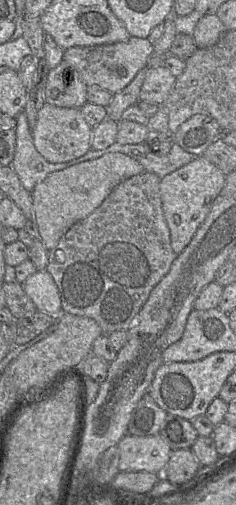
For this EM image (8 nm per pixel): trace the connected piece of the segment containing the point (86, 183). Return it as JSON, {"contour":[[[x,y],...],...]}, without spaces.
{"contour":[[[108,153],[100,158],[85,161],[66,169],[52,172],[43,181],[38,183],[31,192],[35,223],[39,237],[47,250],[53,249],[61,237],[77,222],[88,217],[98,208],[110,192],[122,181],[139,175],[145,170],[135,159],[123,153]]]}

